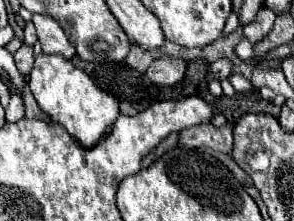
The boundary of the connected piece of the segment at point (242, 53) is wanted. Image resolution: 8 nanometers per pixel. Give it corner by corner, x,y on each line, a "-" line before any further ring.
242,39
238,45
236,45
236,55
244,61
250,61
254,57
254,43
248,41
248,39

